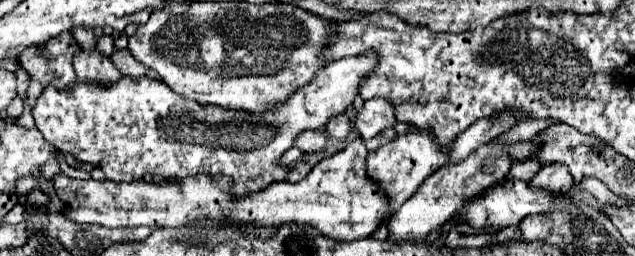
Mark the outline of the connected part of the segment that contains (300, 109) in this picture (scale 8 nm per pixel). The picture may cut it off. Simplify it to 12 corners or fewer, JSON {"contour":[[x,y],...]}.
{"contour":[[374,50],[252,116],[150,76],[60,78],[44,140],[108,180],[286,180],[302,130],[346,112]]}

